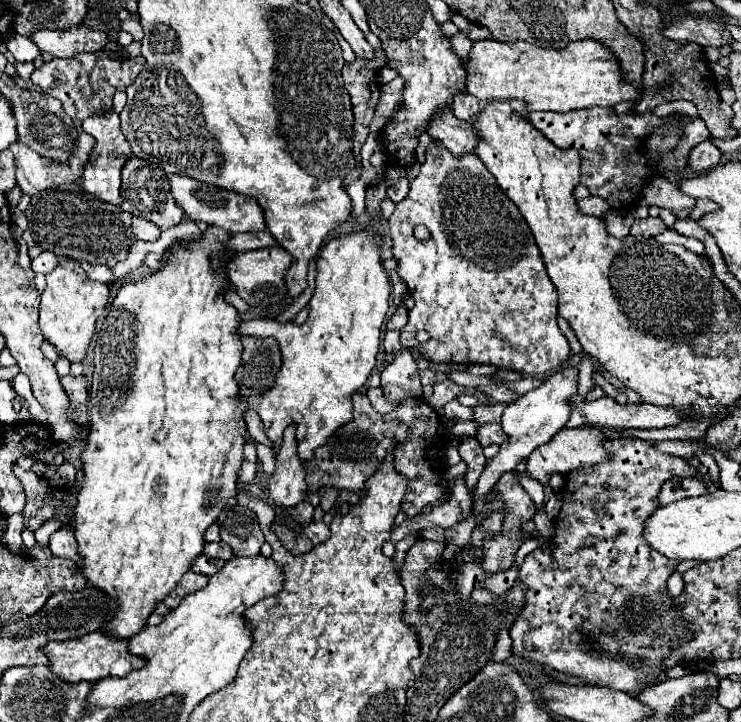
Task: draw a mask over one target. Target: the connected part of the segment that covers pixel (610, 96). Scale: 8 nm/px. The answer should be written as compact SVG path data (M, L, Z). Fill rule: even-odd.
M481 39L473 41L473 47L469 51L467 61L463 63L467 71L467 93L475 95L481 101L507 101L507 99L521 99L527 103L527 111L571 111L571 109L583 109L583 107L613 107L623 101L635 101L641 97L641 91L635 91L635 87L629 87L627 83L621 83L621 69L617 67L617 59L601 47L595 39L583 39L577 43L569 43L561 51L553 49L541 49L533 47L525 41L515 43L501 43L495 39Z

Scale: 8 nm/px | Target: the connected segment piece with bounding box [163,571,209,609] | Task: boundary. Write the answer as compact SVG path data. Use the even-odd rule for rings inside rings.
M187 571L187 573L181 577L181 581L177 583L177 587L165 597L163 603L165 603L167 607L175 609L177 603L183 601L183 597L187 597L187 595L193 593L193 591L199 591L199 589L205 587L207 583L209 583L209 577L205 577L205 575L197 575L195 571Z

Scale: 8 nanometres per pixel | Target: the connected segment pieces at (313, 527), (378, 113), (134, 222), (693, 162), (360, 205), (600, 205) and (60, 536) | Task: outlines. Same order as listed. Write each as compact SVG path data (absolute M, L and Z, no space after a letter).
M311 521L311 525L305 527L303 531L313 541L313 545L319 545L319 543L323 543L323 541L327 541L331 537L331 531L323 521Z
M397 77L391 83L381 87L381 97L375 107L375 117L371 121L369 131L377 135L383 129L383 125L391 119L395 109L401 105L401 101L403 101L403 79Z
M133 217L131 219L131 233L139 241L157 241L161 235L161 229L157 225L141 219L141 217Z
M703 141L689 153L689 167L693 173L705 173L713 167L717 167L721 161L721 151L711 143Z
M357 179L355 183L351 183L347 187L347 193L349 193L351 201L353 201L351 217L359 217L365 211L365 183L361 179Z
M591 195L591 197L585 197L585 199L581 199L581 201L577 201L577 207L579 207L581 213L585 213L585 215L597 215L597 217L603 217L603 215L609 211L605 199L593 197L593 195Z
M61 527L59 531L55 531L51 535L49 549L53 551L55 557L63 557L63 559L71 559L75 563L81 563L81 557L77 555L77 541L75 541L75 535L69 527Z

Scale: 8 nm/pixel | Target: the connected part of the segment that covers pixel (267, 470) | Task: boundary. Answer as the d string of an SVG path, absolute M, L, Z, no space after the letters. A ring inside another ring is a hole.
M246 431L245 433L245 438L256 445L258 459L260 460L262 470L265 473L265 475L267 477L273 476L276 468L276 457L273 451L268 447L264 446L263 444L257 442L255 439L253 439L248 433L248 431Z

